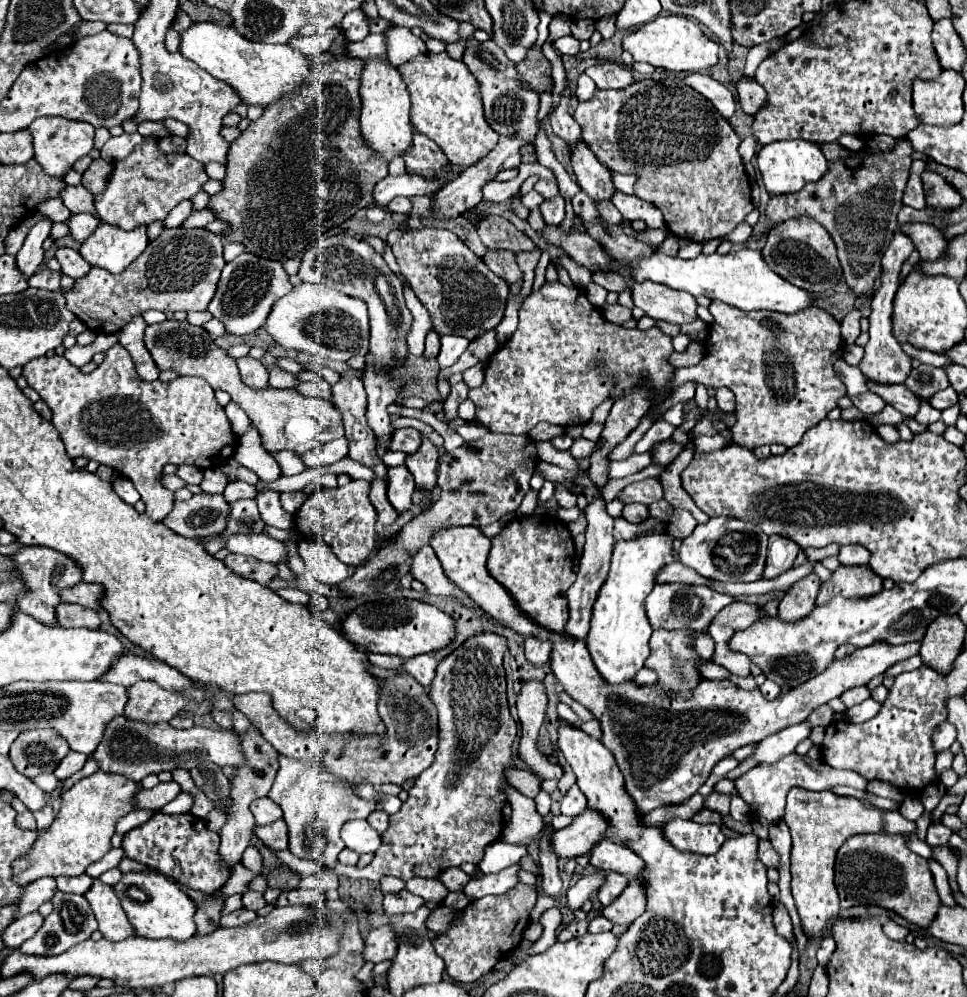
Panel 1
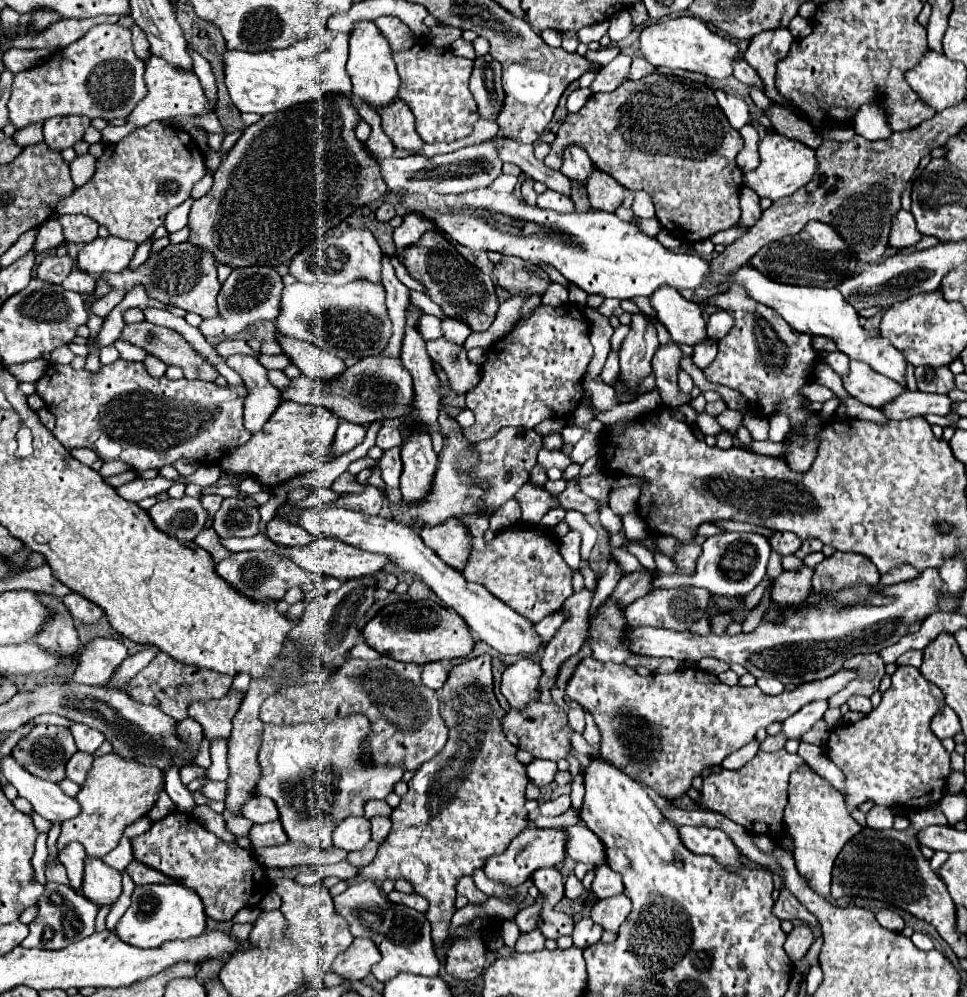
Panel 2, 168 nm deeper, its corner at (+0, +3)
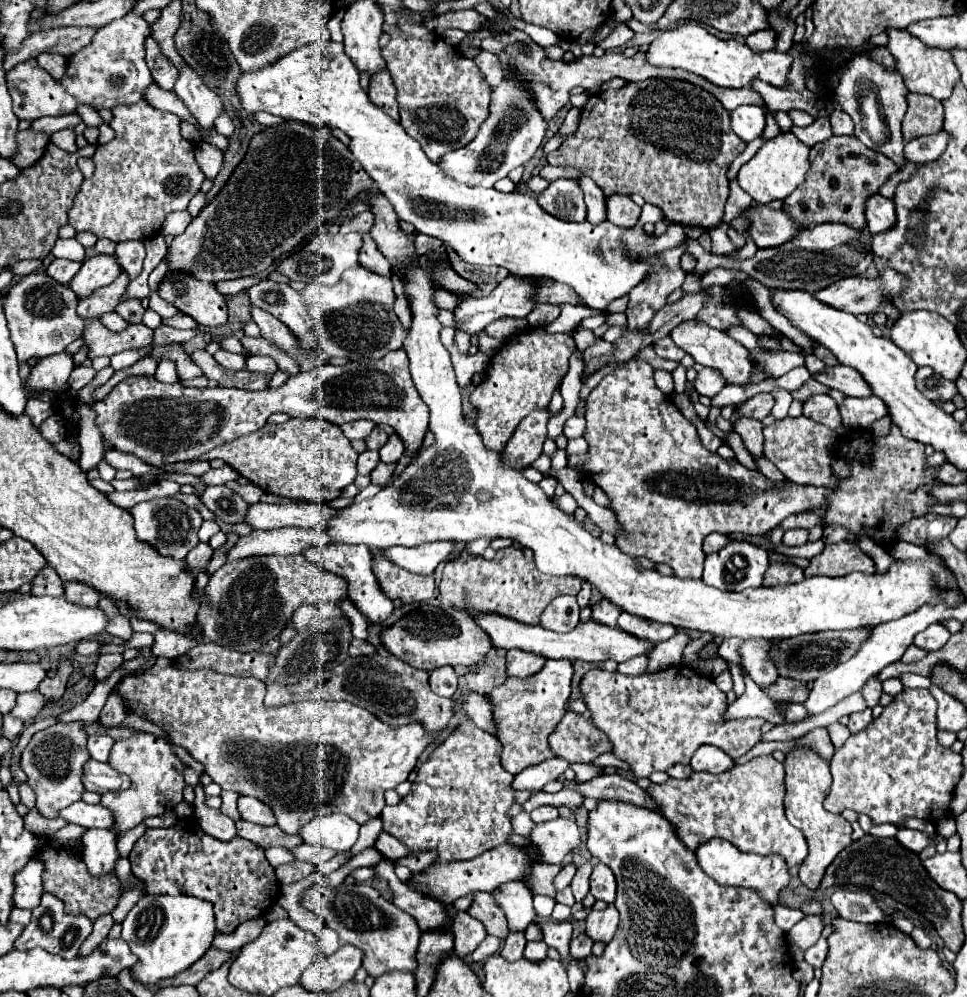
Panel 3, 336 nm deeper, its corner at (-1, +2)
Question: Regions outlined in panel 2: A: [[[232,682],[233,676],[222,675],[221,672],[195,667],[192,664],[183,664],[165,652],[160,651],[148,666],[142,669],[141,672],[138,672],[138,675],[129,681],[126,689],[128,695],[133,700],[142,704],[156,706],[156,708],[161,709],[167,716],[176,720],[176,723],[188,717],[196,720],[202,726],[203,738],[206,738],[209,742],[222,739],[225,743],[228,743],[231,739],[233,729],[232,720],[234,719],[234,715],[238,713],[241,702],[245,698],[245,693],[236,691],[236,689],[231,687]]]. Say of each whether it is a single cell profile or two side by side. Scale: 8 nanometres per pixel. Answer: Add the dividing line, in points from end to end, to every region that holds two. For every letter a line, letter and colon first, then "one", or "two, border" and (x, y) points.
A: two, border (230, 686), (227, 692), (219, 698), (193, 701), (186, 709), (189, 716)

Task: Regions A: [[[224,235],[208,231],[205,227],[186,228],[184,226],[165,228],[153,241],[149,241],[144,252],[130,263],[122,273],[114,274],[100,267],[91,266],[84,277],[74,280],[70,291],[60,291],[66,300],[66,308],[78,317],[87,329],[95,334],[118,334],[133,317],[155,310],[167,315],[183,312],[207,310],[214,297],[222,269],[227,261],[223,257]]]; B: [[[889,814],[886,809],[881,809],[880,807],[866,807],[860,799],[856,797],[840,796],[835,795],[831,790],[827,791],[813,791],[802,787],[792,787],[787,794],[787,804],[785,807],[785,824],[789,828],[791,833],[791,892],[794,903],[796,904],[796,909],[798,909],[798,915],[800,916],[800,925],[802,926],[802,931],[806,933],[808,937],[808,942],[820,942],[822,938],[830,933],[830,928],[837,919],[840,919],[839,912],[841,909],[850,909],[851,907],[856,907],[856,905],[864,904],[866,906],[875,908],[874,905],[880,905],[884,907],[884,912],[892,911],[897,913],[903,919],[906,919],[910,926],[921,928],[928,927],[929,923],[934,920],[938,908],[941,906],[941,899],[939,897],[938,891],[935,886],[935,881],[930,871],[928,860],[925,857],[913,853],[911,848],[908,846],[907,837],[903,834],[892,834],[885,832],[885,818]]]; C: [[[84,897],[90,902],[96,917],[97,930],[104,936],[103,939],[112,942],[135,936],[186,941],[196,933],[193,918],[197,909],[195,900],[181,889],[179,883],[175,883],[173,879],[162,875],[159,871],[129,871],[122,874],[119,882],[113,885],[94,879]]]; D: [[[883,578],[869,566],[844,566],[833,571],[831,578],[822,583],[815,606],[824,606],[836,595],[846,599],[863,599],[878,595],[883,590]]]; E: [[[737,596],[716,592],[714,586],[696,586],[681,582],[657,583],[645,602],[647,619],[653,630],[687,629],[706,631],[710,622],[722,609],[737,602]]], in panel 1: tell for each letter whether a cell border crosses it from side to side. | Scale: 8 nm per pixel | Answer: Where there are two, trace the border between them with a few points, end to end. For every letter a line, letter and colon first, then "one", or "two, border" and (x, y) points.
A: one
B: two, border (884, 832), (854, 834), (836, 850), (834, 886), (837, 890), (839, 906), (841, 908)
C: two, border (112, 885), (111, 888), (117, 896), (121, 909), (137, 935)
D: one
E: one

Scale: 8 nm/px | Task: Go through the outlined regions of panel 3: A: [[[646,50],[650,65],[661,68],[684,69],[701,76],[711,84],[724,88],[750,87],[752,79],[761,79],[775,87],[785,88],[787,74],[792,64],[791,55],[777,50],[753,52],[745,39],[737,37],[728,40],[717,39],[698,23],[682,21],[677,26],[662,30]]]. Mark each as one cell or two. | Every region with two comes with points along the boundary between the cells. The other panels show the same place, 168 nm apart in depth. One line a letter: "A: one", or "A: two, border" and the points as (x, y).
A: one

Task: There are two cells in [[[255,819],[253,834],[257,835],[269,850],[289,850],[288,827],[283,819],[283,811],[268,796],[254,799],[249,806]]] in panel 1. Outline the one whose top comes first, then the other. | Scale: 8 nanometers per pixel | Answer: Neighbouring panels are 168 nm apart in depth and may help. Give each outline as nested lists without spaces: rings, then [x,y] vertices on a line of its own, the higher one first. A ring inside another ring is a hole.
[[[268,796],[254,799],[249,809],[255,819],[255,826],[268,825],[283,818],[283,811],[280,806],[274,803]]]
[[[283,818],[264,826],[255,826],[253,834],[257,835],[269,850],[289,850],[288,827]]]

